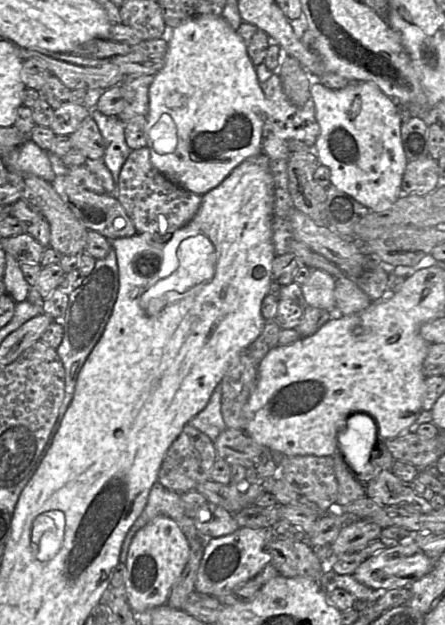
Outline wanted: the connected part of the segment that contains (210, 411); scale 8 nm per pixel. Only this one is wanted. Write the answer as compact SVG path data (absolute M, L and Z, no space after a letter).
M218 384L205 408L196 414L188 423L206 434L214 442L219 434L227 428L223 420L221 407L222 386Z

